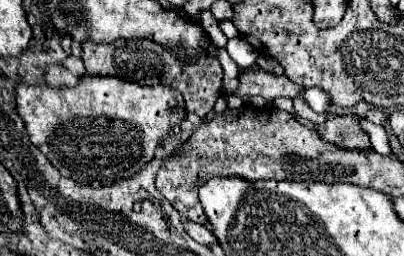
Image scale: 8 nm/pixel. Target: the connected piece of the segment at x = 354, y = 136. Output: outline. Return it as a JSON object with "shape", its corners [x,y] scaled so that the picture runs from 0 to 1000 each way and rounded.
{"shape":[[[807,441],[807,480],[782,488],[782,520],[812,551],[832,559],[851,582],[881,582],[881,590],[916,590],[916,527],[896,512],[891,457],[876,441]]]}

